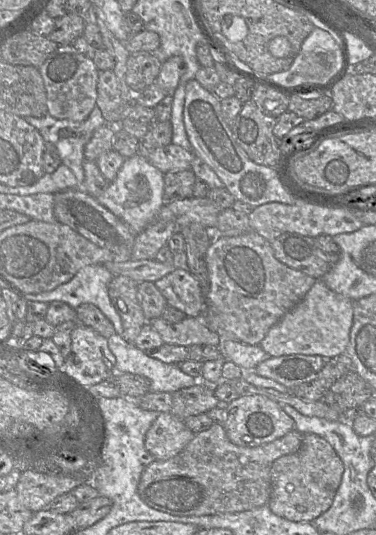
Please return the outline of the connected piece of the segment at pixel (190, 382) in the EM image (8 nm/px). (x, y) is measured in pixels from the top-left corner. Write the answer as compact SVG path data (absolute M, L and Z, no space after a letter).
M116 333L107 341L116 359L116 372L144 376L150 382L149 392L174 393L192 387L199 381L185 374L177 364L167 364L147 356L134 343L128 343Z

